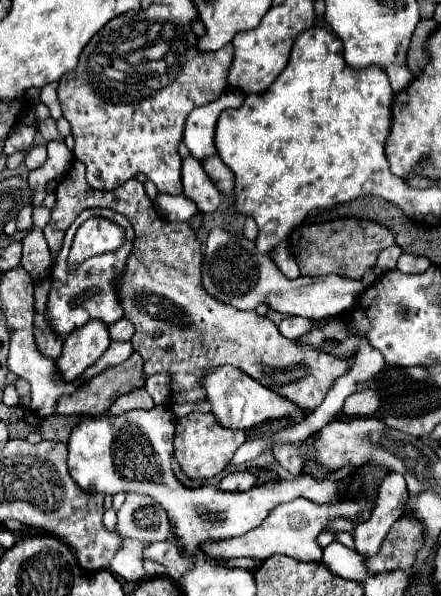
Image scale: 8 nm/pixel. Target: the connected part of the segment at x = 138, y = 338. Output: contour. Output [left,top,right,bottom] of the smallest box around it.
[45,161,351,417]

